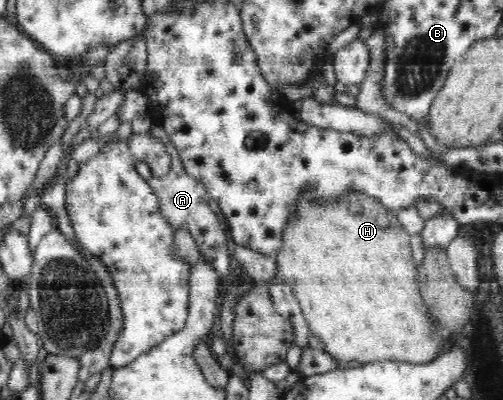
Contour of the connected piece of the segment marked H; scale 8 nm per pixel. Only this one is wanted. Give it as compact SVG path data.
M313 186L304 188L302 194L294 201L294 214L284 225L283 235L280 236L281 245L276 254L276 266L278 276L289 285L294 296L298 299L312 337L317 337L319 345L325 347L325 350L341 363L348 363L353 360L362 364L375 362L423 364L434 362L439 347L431 339L430 319L419 295L418 269L415 265L416 261L411 247L411 235L403 229L396 213L385 207L374 196L365 195L362 192L348 192L347 195L337 196L334 200L323 200L311 191L313 191Z

